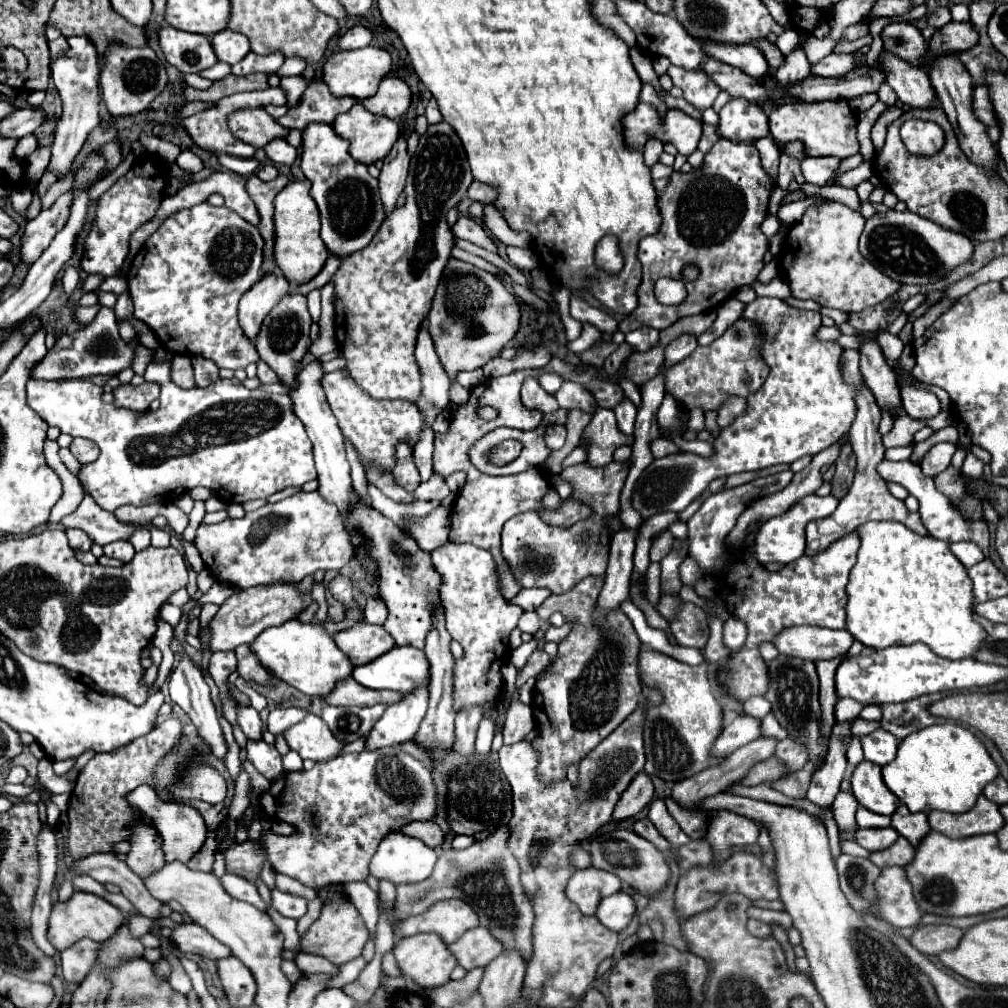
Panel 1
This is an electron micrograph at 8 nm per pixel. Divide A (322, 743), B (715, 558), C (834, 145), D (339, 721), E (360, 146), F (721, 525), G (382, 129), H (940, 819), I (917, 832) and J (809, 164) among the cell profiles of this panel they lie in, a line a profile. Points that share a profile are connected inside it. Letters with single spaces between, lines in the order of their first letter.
A
B F
C
D
E G
H
I
J

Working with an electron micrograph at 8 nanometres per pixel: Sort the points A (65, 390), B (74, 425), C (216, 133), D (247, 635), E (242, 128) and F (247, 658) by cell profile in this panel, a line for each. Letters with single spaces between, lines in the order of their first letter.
A B
C
D
E
F

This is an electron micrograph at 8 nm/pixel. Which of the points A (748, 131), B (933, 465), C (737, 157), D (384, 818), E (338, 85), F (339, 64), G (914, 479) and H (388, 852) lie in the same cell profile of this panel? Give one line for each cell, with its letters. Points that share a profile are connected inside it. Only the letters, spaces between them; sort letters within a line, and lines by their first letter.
A
B
C
D
E F
G
H

